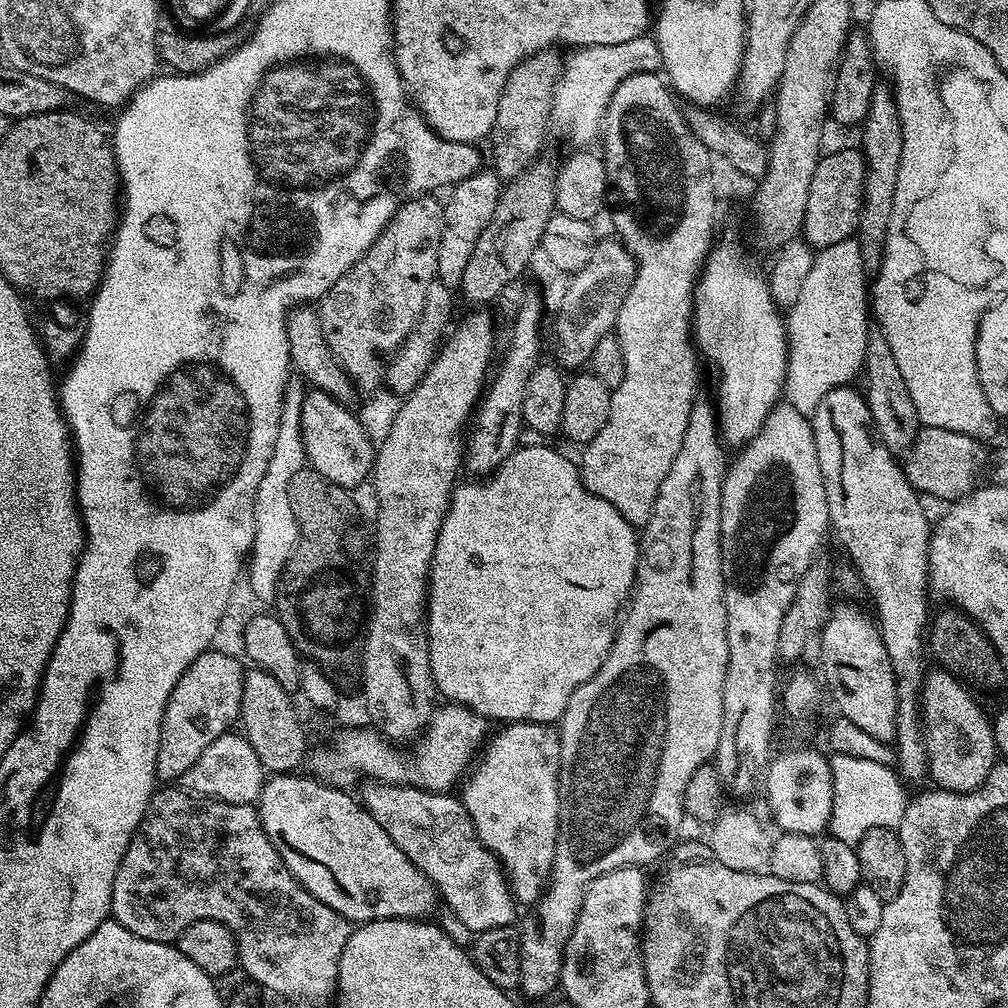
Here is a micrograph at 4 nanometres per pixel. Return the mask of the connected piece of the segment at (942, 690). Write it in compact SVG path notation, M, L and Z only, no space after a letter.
M929 671L920 688L920 725L924 727L924 749L928 759L928 776L937 789L945 792L973 792L986 782L990 770L998 762L996 739L992 733L990 716L980 709L980 704L967 692L969 689L951 672Z

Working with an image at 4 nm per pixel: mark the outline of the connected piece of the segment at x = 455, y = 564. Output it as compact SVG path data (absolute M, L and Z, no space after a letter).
M532 442L529 448L517 448L515 454L506 458L502 467L483 482L461 483L452 493L452 503L444 516L428 571L428 649L432 680L436 684L437 693L445 701L461 704L463 708L474 710L492 722L500 720L499 722L555 725L570 702L570 694L574 694L574 690L578 690L582 682L594 678L602 662L606 662L606 654L610 650L612 639L616 637L622 609L632 585L636 583L636 563L640 557L637 529L626 522L626 518L622 518L622 514L618 514L618 510L614 510L614 506L606 502L606 498L598 498L598 494L586 490L579 467L556 451L555 447L543 448L538 442Z

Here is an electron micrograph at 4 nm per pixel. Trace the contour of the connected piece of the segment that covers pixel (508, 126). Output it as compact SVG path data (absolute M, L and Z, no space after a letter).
M545 50L527 56L518 66L514 66L506 78L506 86L502 86L502 98L498 98L498 115L494 117L490 137L491 167L501 181L514 180L531 168L544 144L544 135L549 135L552 99L564 70L564 60L558 53L556 50Z

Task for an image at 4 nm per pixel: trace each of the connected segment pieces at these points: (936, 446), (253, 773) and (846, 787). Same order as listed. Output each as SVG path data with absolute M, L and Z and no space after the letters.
M922 426L904 458L902 467L907 481L923 495L930 494L940 500L955 502L977 487L977 480L983 468L985 471L987 467L988 453L981 444L983 443L977 437L941 427Z
M236 730L223 732L206 750L202 750L202 758L186 770L182 778L185 792L205 797L209 800L221 800L231 804L255 805L264 789L266 773L258 754L254 754L254 746L250 746L247 736Z
M842 753L829 755L834 790L828 827L831 837L855 847L868 830L899 829L910 798L899 775L882 763L879 759L864 759Z

